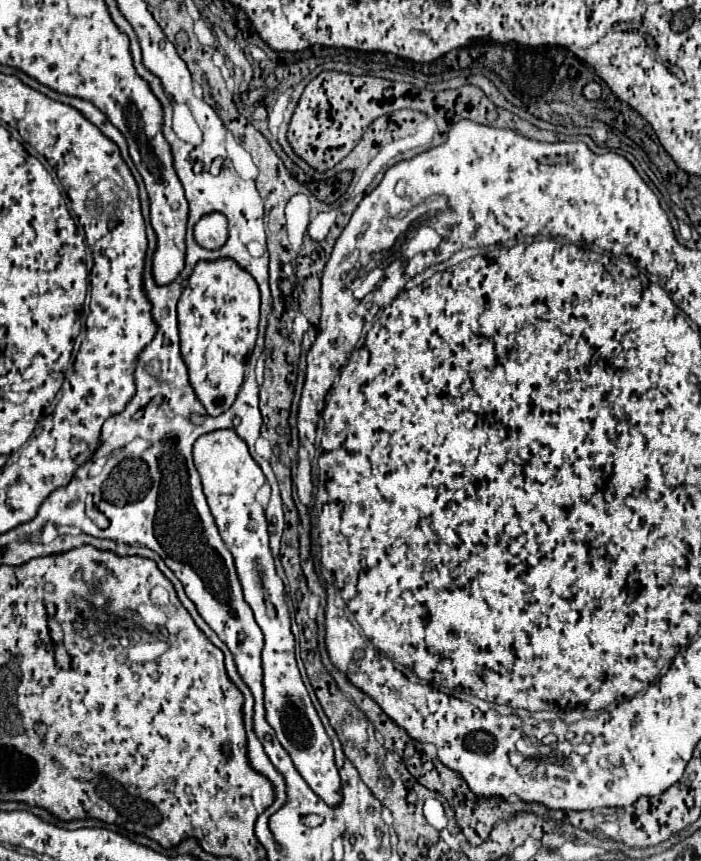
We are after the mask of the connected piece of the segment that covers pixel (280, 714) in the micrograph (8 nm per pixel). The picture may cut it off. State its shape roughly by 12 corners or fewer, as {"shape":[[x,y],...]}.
{"shape":[[234,430],[194,466],[264,634],[264,708],[308,786],[340,796],[332,742],[300,678],[284,584]]}

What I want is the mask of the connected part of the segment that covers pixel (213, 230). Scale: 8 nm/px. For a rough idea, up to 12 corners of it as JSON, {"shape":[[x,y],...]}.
{"shape":[[220,212],[206,214],[194,226],[204,248],[224,246],[228,220]]}

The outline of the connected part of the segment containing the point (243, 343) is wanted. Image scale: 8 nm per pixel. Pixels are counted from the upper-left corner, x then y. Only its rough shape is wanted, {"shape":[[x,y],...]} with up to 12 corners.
{"shape":[[200,260],[178,300],[180,350],[210,416],[244,380],[260,290]]}

